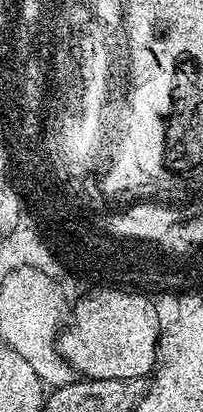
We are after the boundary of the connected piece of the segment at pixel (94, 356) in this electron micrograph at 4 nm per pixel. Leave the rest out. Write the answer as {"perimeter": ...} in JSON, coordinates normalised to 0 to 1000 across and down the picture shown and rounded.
{"perimeter":[[[468,714],[389,743],[389,782],[360,786],[360,808],[296,801],[286,835],[296,864],[409,917],[719,920],[764,898],[783,857],[764,752],[704,723],[645,723],[645,714]]]}

